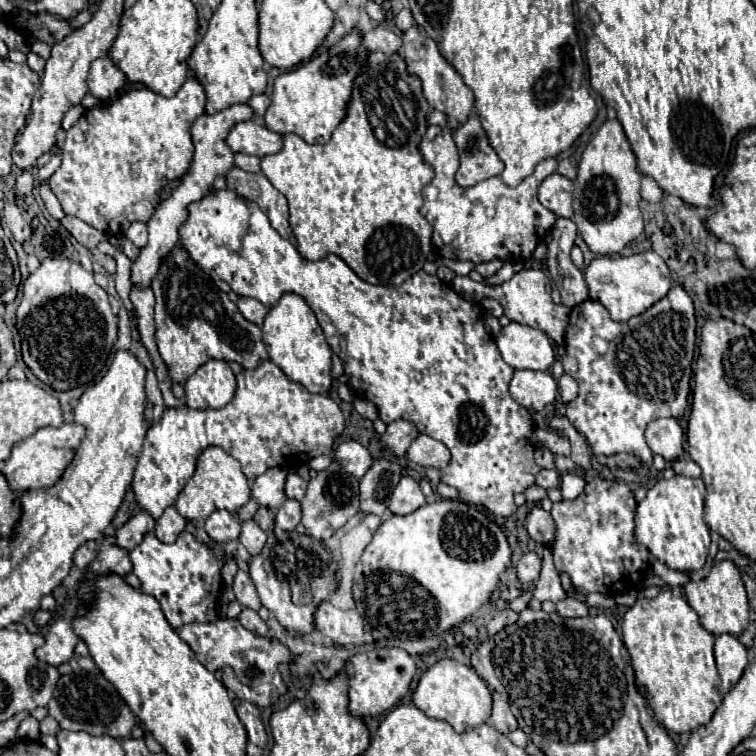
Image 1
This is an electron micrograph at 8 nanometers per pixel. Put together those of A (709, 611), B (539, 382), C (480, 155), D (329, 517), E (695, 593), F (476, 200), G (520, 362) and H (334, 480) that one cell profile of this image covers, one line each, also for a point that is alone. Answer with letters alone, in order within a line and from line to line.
A E
B
C
D H
F
G

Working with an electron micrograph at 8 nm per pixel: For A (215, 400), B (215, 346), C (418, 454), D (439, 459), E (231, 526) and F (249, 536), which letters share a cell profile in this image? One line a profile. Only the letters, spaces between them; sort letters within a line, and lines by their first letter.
A
B
C D
E
F

